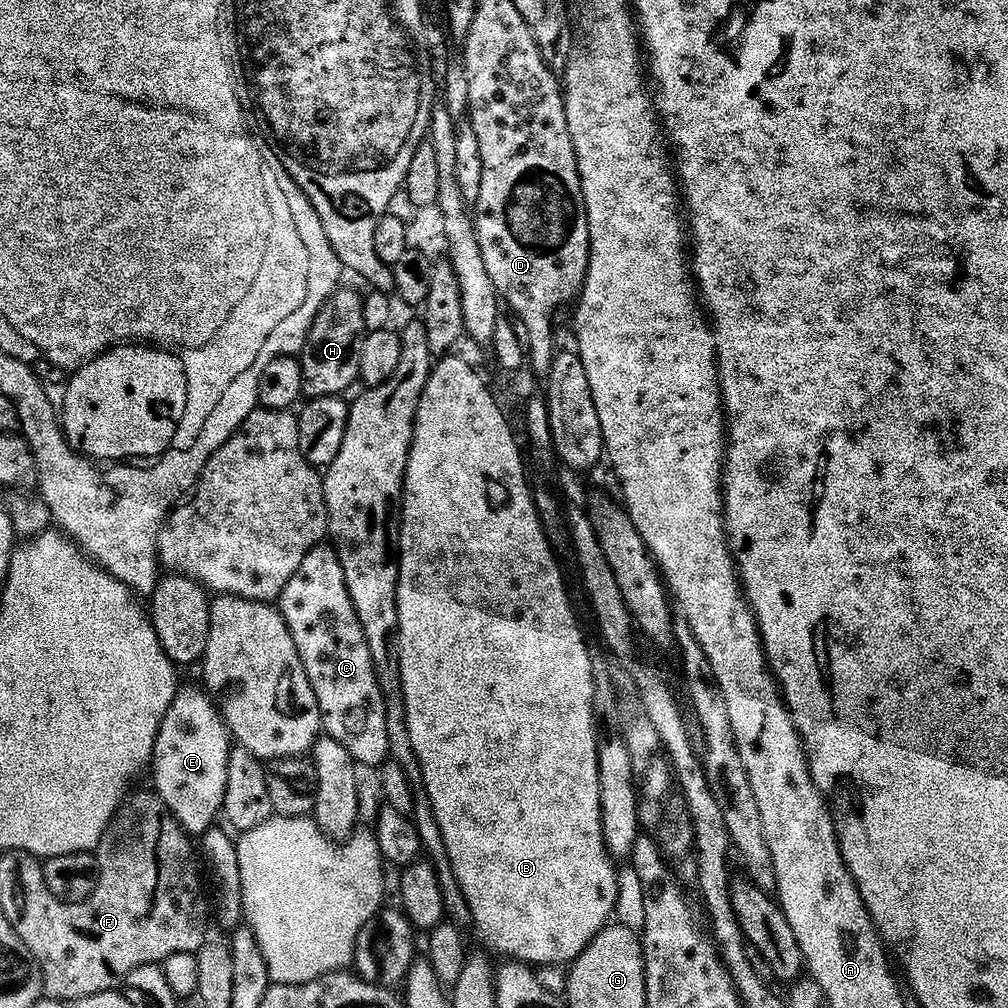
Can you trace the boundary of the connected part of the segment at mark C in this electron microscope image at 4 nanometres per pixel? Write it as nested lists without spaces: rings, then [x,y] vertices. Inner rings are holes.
[[[335,547],[315,548],[304,559],[302,566],[290,578],[286,590],[280,595],[278,611],[294,638],[294,646],[302,658],[302,666],[314,686],[322,717],[322,728],[331,739],[342,742],[355,758],[357,765],[379,769],[389,759],[386,734],[386,706],[378,678],[374,670],[374,658],[370,658],[370,646],[366,646],[366,634],[362,634],[362,622],[354,610],[350,590],[346,590],[346,574],[342,574],[342,562]]]

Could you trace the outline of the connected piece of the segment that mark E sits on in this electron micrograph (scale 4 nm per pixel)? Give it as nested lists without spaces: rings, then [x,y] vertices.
[[[177,691],[172,711],[164,719],[164,727],[156,739],[156,755],[150,765],[150,772],[156,775],[155,795],[192,838],[213,831],[216,819],[221,819],[228,763],[234,747],[232,733],[220,716],[220,709],[201,692]]]

